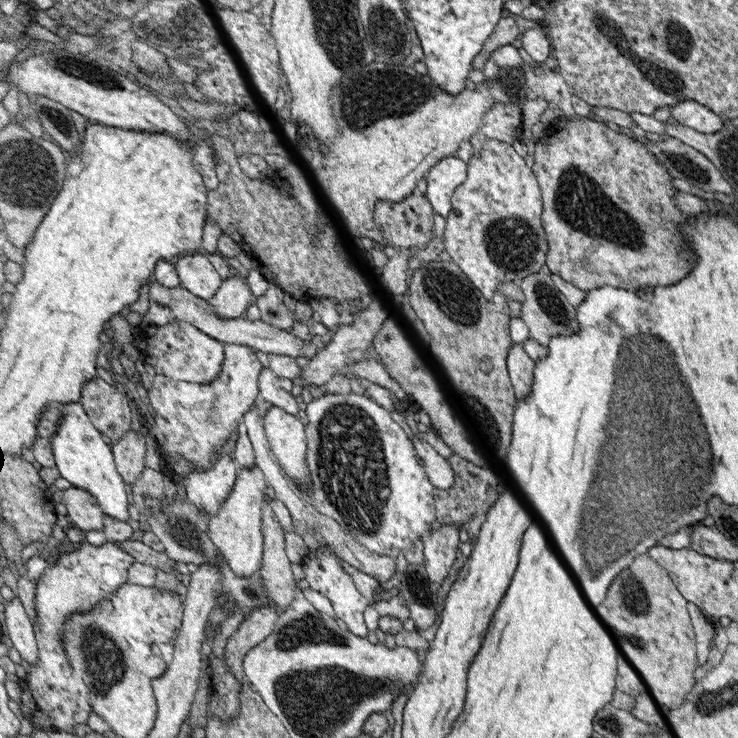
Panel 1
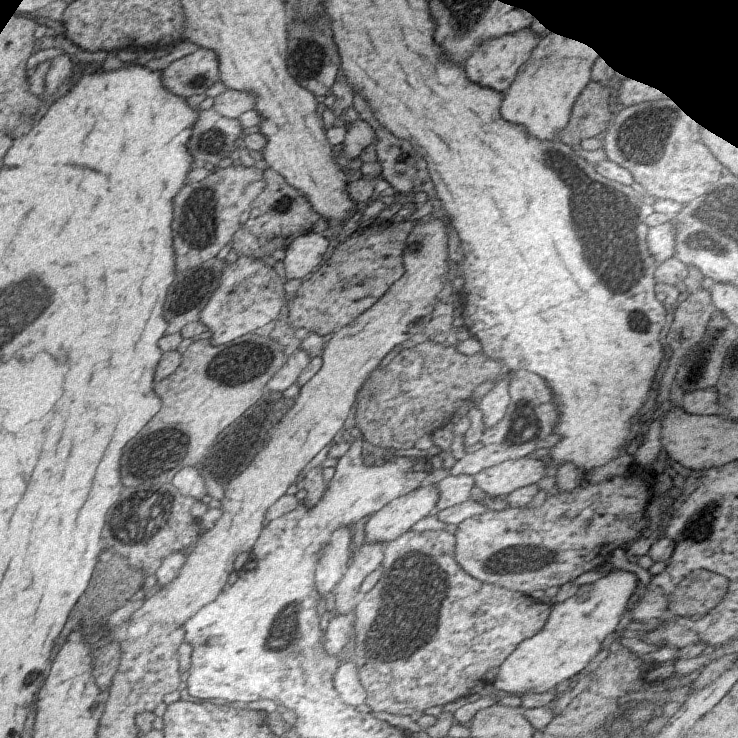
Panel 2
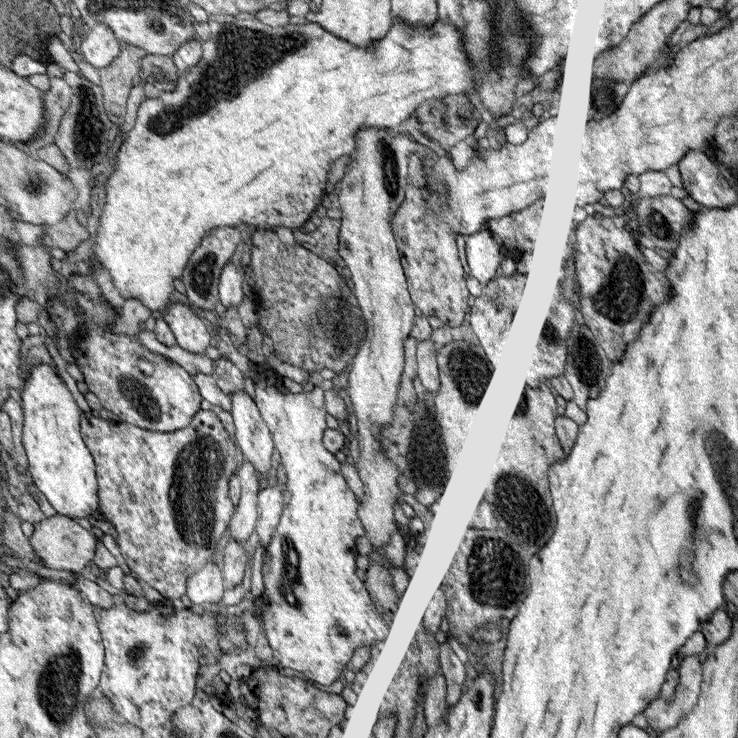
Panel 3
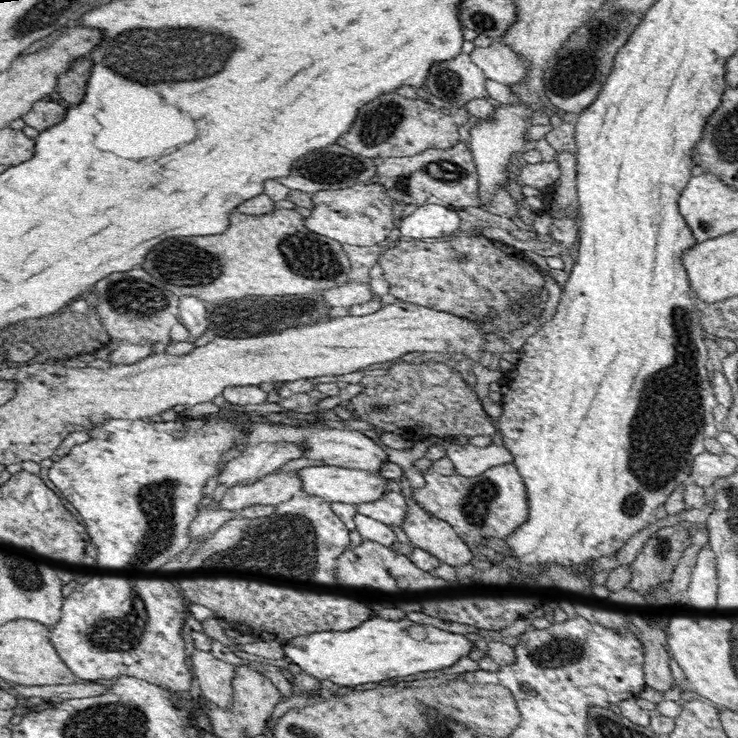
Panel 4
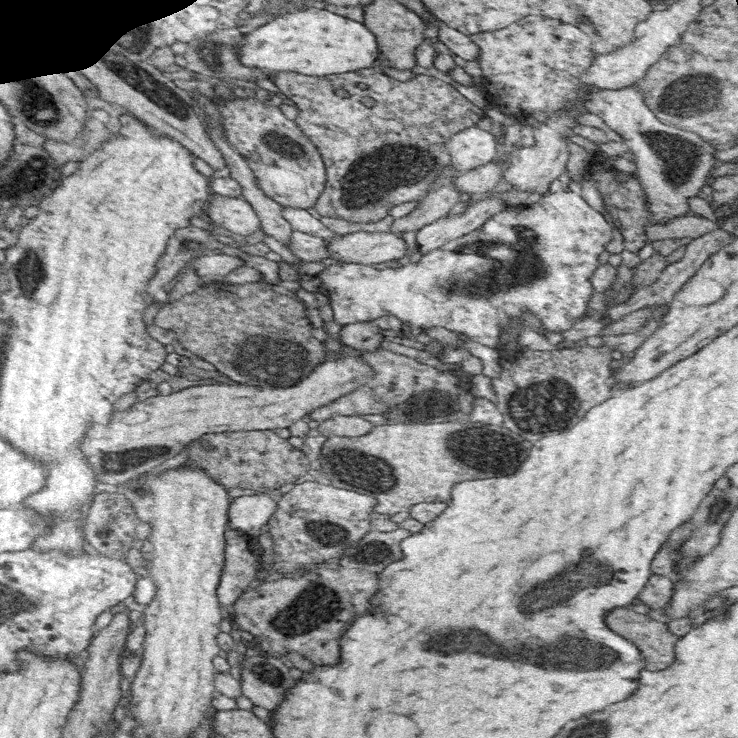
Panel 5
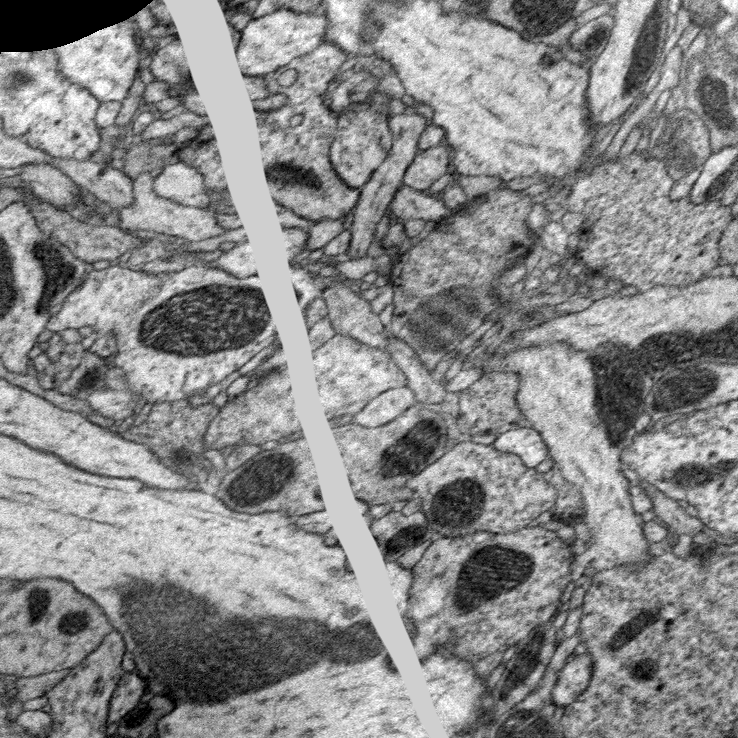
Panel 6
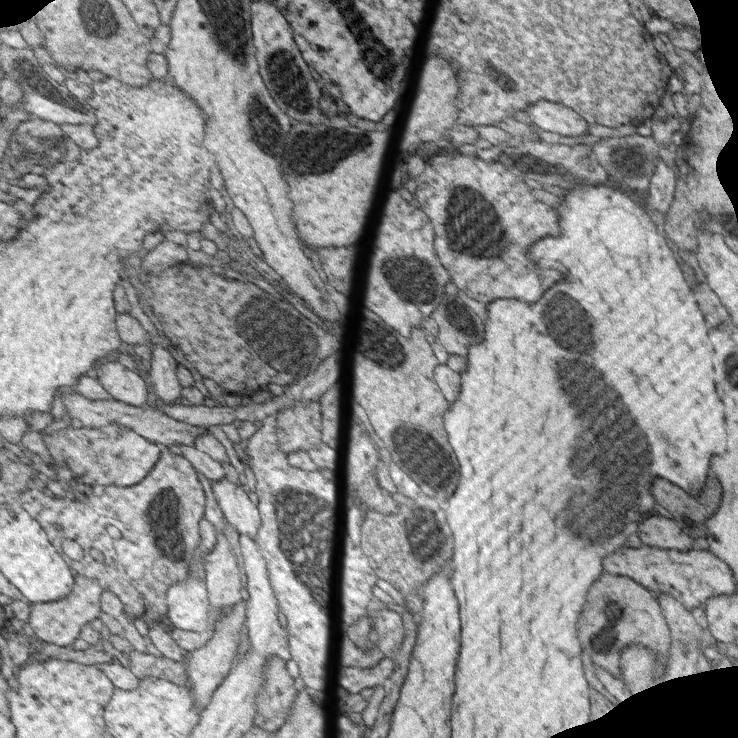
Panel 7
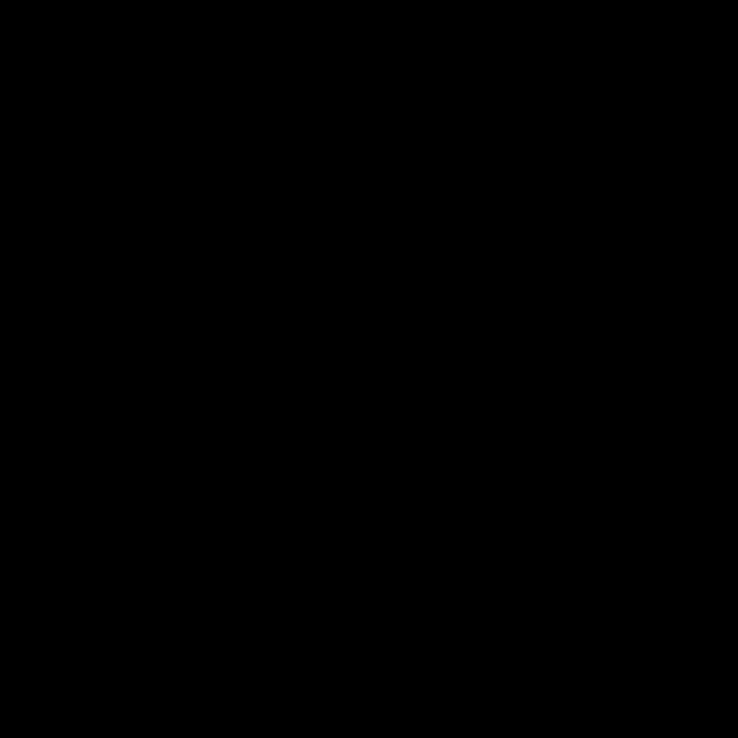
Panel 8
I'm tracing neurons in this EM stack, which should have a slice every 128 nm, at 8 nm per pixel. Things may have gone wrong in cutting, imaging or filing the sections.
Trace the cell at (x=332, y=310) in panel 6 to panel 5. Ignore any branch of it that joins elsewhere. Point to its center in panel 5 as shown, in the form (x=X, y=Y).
(x=365, y=336)

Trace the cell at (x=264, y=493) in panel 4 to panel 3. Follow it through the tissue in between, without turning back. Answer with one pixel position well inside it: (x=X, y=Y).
(x=243, y=521)

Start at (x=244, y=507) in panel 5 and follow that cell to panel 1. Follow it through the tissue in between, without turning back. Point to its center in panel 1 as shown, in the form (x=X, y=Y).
(x=445, y=178)

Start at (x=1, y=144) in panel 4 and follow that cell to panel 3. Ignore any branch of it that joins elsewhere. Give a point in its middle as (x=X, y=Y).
(x=664, y=714)

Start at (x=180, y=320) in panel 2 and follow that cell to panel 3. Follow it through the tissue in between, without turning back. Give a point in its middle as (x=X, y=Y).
(x=589, y=367)

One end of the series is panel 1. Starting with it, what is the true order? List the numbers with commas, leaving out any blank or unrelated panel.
1, 6, 7, 5, 3, 2, 4

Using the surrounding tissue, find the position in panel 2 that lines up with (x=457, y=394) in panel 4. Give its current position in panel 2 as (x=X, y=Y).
(x=430, y=363)

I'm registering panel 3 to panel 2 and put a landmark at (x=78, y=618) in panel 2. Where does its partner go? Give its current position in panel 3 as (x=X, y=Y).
(x=498, y=696)

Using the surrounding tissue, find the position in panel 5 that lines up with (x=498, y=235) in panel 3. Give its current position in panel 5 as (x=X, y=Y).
(x=245, y=541)

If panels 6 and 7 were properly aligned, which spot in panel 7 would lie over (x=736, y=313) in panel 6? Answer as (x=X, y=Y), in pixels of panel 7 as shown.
(x=198, y=57)

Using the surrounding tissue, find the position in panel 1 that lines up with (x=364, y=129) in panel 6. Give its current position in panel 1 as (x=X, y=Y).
(x=170, y=349)

